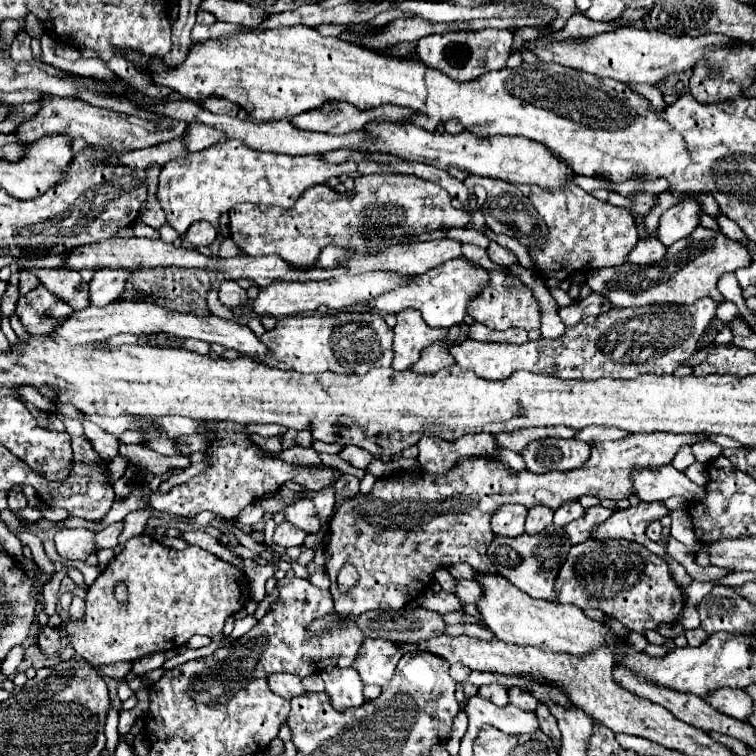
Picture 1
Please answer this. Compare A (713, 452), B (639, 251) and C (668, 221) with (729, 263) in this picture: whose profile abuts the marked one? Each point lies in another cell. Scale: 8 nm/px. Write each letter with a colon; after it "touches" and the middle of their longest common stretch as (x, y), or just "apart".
A: apart
B: touches (649, 263)
C: touches (684, 237)

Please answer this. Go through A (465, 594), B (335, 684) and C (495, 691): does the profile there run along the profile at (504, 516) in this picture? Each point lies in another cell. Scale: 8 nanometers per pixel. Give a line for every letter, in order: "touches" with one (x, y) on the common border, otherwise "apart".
A: apart
B: apart
C: apart

